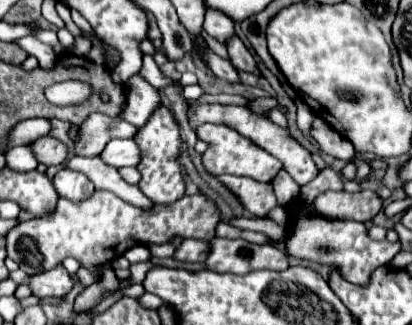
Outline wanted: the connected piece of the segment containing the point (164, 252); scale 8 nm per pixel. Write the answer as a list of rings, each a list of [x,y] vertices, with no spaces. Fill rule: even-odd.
[[[175,236],[173,238],[173,242],[167,242],[167,244],[159,244],[159,246],[149,246],[149,250],[151,250],[151,254],[153,256],[157,256],[157,258],[171,258],[173,254],[175,254],[175,250],[177,250],[177,246],[181,244],[181,236]]]

